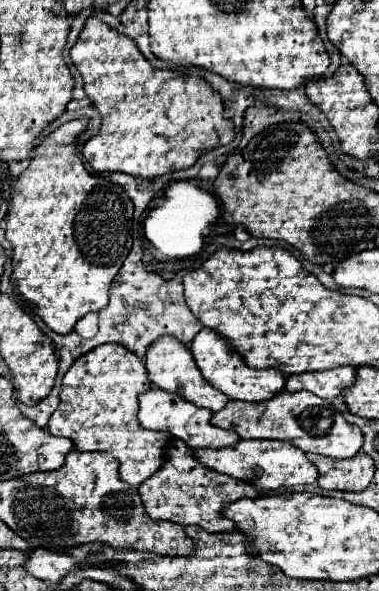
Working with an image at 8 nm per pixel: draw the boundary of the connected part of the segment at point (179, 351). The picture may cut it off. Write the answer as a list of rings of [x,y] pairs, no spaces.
[[[171,335],[159,337],[155,343],[151,343],[147,347],[145,367],[147,367],[147,373],[149,373],[151,385],[155,385],[155,387],[159,387],[163,391],[169,391],[173,395],[179,395],[183,399],[189,399],[197,407],[205,407],[205,409],[211,409],[215,413],[215,411],[223,409],[227,405],[227,401],[229,401],[221,391],[217,391],[215,387],[211,387],[203,379],[203,375],[199,373],[199,369],[195,365],[195,359],[193,359],[191,351]]]

